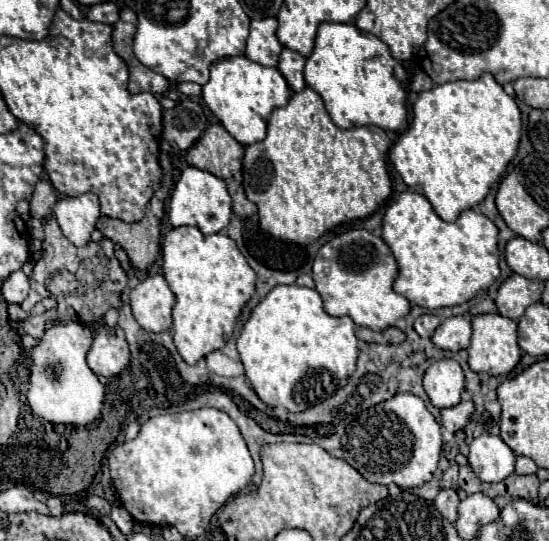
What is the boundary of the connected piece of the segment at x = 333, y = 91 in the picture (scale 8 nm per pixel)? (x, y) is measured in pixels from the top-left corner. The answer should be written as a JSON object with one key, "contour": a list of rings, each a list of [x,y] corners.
{"contour":[[[322,23],[316,33],[316,43],[312,55],[306,59],[304,79],[308,87],[312,87],[324,101],[326,111],[330,113],[334,125],[340,129],[352,129],[358,125],[376,125],[386,131],[402,131],[406,129],[406,87],[408,73],[400,61],[390,55],[390,49],[376,35],[360,31],[352,23]]]}

